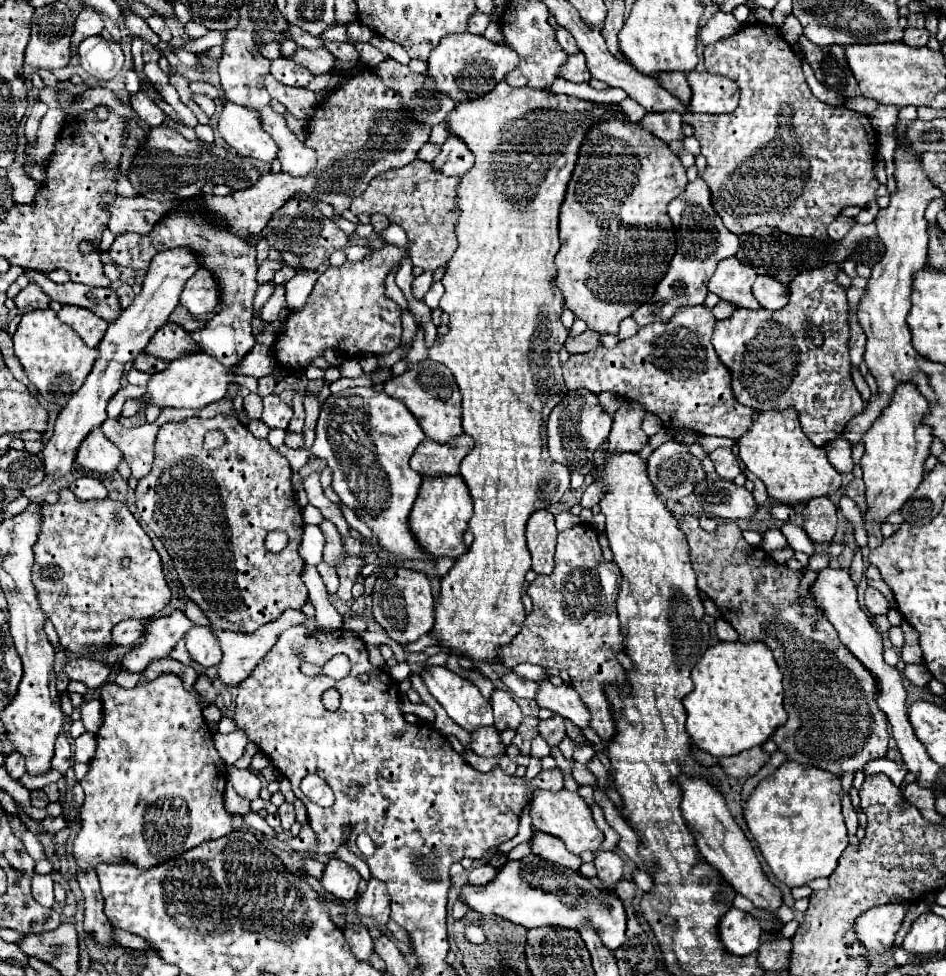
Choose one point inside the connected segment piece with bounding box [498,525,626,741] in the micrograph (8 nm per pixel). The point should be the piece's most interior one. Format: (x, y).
(574, 626)

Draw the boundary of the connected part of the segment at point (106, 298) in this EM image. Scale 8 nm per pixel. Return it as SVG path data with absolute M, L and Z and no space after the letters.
M26 271L26 273L30 275L30 279L34 283L38 283L42 287L42 291L50 299L60 301L62 305L86 307L108 323L114 323L122 313L120 299L118 299L116 291L112 291L112 289L96 289L96 287L80 285L74 281L68 281L64 285L56 285L44 273L38 273L38 271Z

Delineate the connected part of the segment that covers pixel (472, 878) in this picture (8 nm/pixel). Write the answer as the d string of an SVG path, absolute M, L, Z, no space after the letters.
M486 863L486 865L480 865L480 867L474 867L470 873L468 873L468 883L472 885L486 885L490 883L490 879L496 877L496 869Z

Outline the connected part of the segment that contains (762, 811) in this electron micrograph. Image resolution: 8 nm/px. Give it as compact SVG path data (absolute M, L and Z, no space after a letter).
M786 761L750 795L744 819L762 857L784 885L802 887L812 879L830 877L836 869L838 857L848 847L840 791L840 775Z

